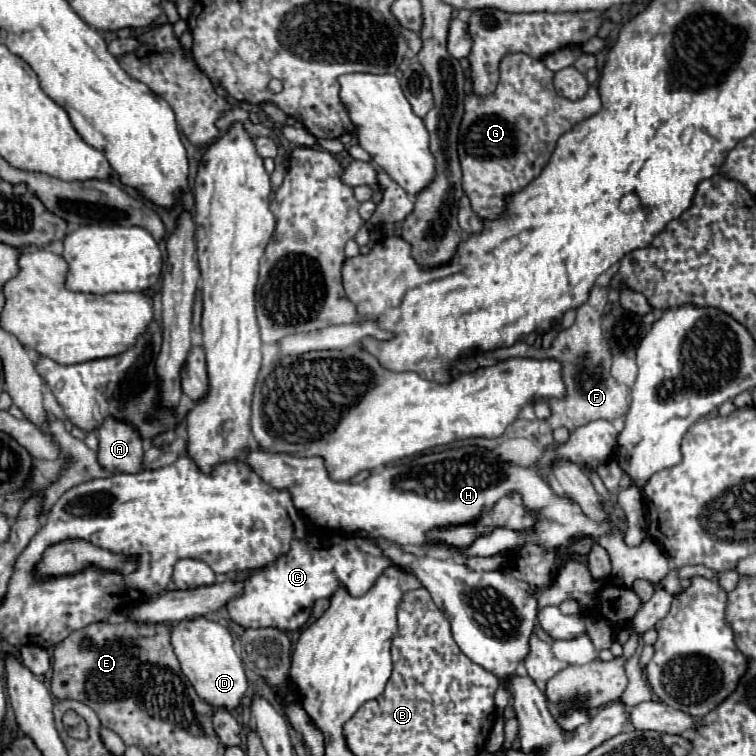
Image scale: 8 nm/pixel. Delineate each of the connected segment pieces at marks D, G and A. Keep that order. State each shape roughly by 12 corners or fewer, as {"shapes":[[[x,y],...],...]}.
{"shapes":[[[207,617],[171,627],[183,675],[215,709],[247,691],[223,625]],[[525,53],[501,59],[489,97],[467,95],[463,191],[497,219],[555,141],[601,109],[553,89]],[[107,417],[99,429],[99,463],[139,473],[139,433]]]}

